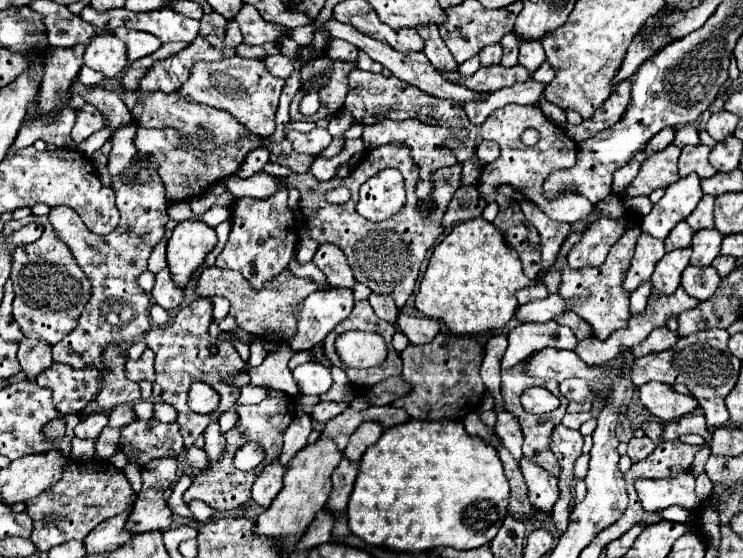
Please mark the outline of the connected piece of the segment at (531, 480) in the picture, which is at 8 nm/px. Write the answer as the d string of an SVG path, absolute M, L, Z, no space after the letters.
M525 457L521 459L521 473L525 477L527 483L527 493L529 493L529 501L531 505L543 513L543 515L551 515L553 505L559 499L559 487L557 487L557 477L551 477L549 473L545 473L545 469L533 465L531 461L525 461Z

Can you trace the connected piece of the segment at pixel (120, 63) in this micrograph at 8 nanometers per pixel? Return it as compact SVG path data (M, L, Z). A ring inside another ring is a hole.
M97 35L85 49L85 65L101 71L107 77L119 75L127 67L125 43L119 41L115 35Z

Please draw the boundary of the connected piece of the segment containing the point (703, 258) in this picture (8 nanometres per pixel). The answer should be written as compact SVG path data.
M701 229L693 235L691 243L691 265L711 265L721 251L721 233L717 229Z

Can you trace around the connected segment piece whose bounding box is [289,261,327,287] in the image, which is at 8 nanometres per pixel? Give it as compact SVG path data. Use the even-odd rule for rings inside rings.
M291 261L291 265L289 265L289 271L291 273L295 273L295 277L305 277L305 279L309 279L309 281L313 281L315 285L319 285L319 287L325 287L327 285L327 279L325 279L325 275L313 265L313 263L307 263L307 265L297 265L295 261Z

